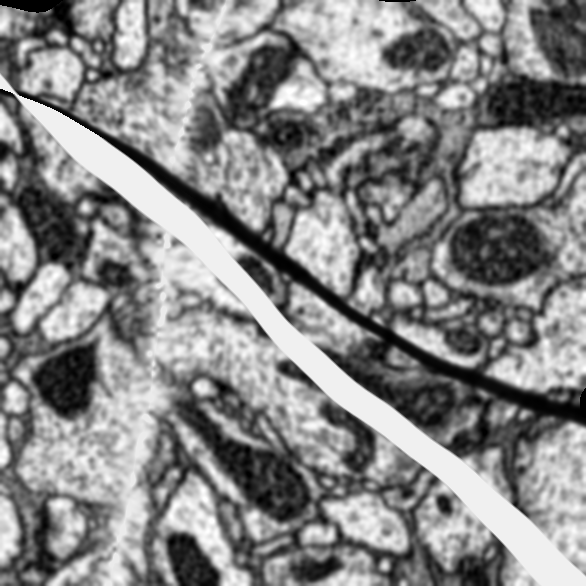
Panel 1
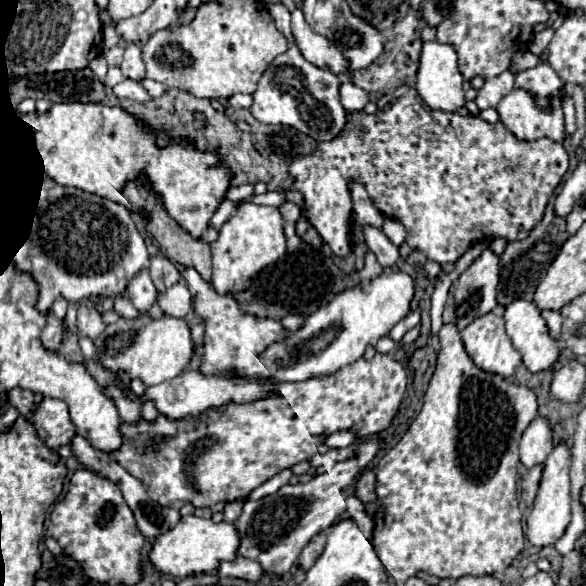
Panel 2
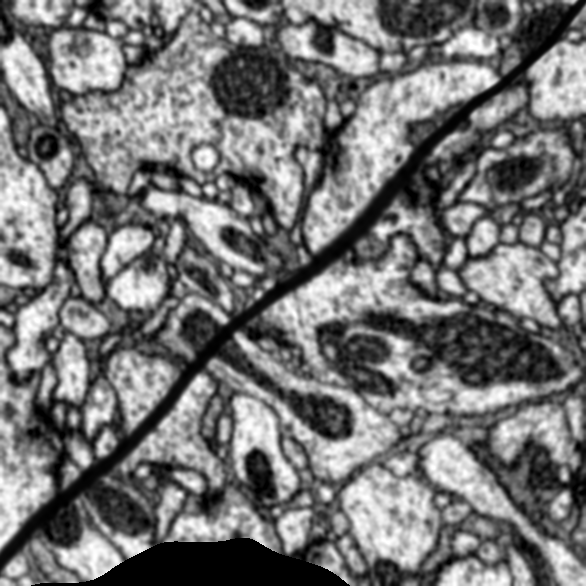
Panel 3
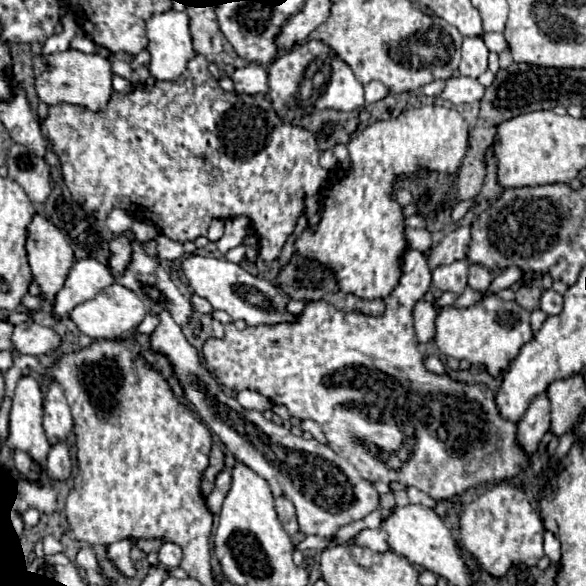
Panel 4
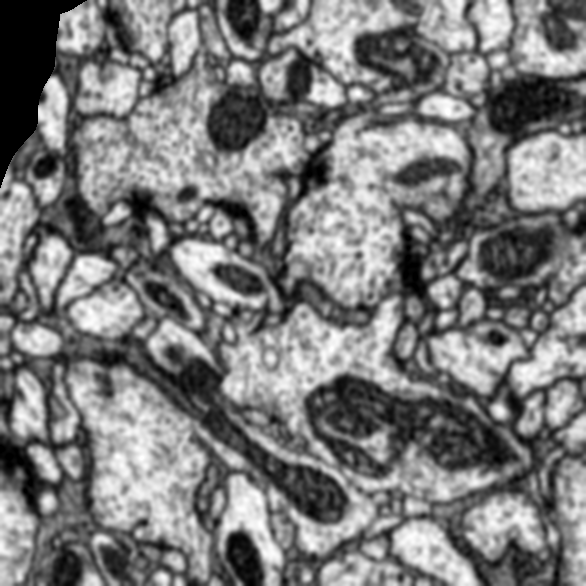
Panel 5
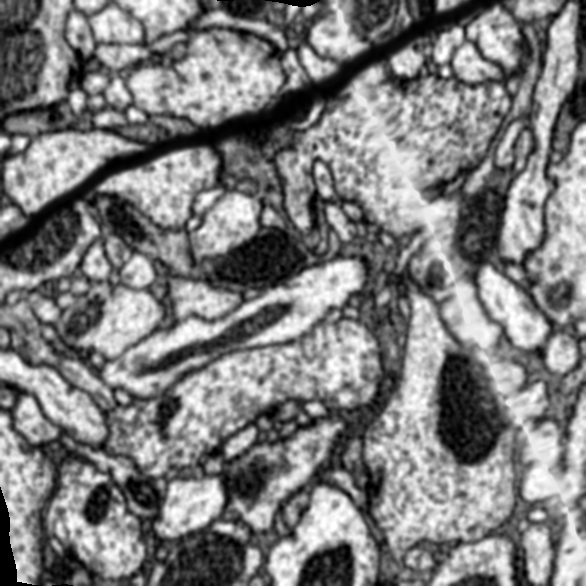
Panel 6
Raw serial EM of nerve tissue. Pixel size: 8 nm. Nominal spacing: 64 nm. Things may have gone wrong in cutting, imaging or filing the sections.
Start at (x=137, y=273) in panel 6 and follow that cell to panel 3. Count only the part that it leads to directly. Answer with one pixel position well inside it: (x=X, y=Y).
(x=459, y=218)

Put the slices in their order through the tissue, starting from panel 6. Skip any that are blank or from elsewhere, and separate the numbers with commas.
6, 2, 1, 4, 5, 3

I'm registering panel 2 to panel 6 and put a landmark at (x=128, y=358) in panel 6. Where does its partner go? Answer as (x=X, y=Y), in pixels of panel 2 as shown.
(x=163, y=387)

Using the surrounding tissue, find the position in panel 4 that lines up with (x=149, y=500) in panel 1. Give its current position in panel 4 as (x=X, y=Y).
(x=209, y=511)

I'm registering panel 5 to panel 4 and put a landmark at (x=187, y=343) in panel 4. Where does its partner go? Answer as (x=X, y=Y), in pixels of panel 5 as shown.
(x=197, y=345)

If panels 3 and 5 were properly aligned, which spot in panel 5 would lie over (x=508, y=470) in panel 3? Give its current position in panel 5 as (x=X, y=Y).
(x=488, y=555)

